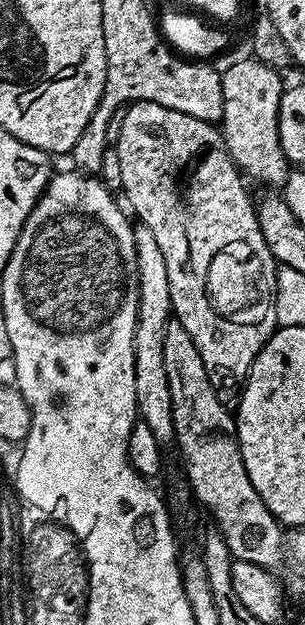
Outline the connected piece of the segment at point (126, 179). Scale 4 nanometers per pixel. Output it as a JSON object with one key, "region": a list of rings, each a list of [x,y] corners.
{"region":[[[138,101],[125,109],[123,127],[119,131],[119,139],[115,143],[119,155],[119,166],[122,167],[123,196],[129,200],[128,208],[137,212],[137,221],[145,225],[155,235],[155,243],[159,243],[159,251],[163,251],[163,263],[167,265],[167,283],[169,284],[169,304],[175,314],[175,320],[191,335],[195,347],[199,347],[199,355],[210,375],[226,373],[229,377],[248,378],[249,368],[255,363],[259,351],[269,341],[269,337],[278,328],[275,315],[275,291],[277,290],[278,262],[274,261],[267,243],[263,239],[263,231],[257,222],[257,210],[254,202],[249,202],[249,195],[241,186],[242,174],[229,158],[225,150],[222,134],[208,121],[200,121],[191,115],[183,115],[183,111],[171,111],[171,107],[157,105],[153,101]]]}

